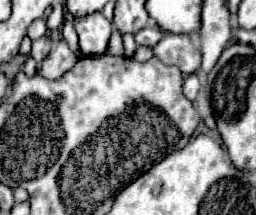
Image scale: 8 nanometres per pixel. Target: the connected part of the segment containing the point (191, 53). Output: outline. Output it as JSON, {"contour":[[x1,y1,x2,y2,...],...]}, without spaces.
{"contour":[[164,33,152,51,164,65,174,65,184,75,190,75,200,67,200,53,188,35]]}

